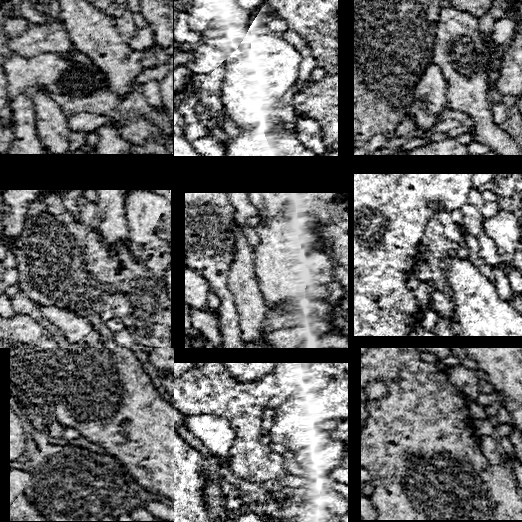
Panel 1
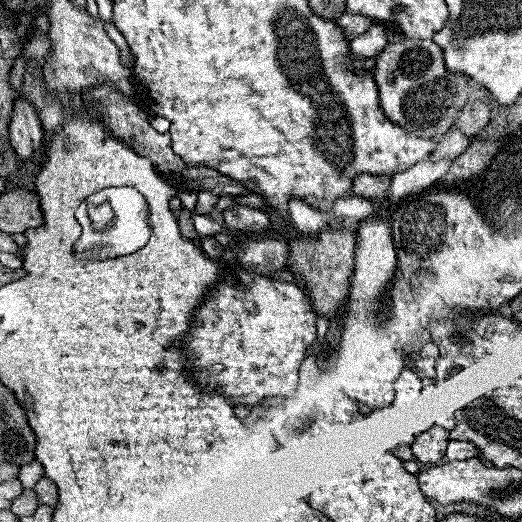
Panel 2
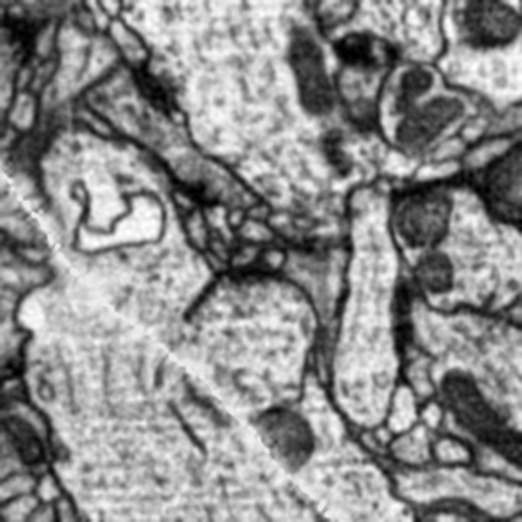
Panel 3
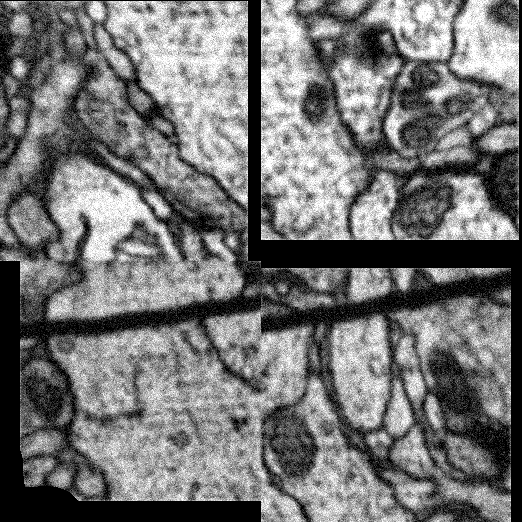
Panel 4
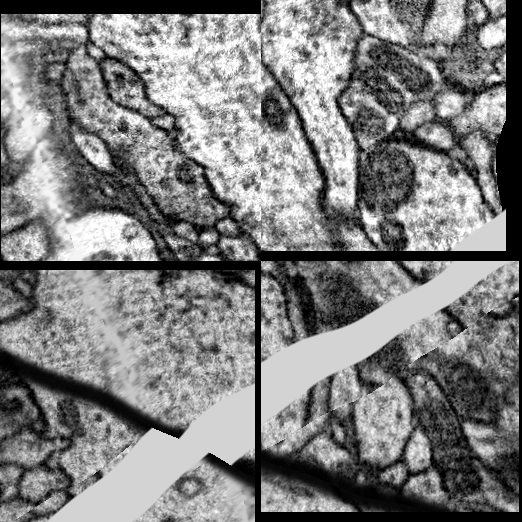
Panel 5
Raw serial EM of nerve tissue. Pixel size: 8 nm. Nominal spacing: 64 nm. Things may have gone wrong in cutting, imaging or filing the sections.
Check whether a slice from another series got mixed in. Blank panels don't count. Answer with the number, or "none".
1

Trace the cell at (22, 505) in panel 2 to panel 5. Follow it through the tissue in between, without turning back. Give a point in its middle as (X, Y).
(37, 484)

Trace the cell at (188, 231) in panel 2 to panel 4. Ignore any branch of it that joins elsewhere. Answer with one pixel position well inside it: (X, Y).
(194, 251)

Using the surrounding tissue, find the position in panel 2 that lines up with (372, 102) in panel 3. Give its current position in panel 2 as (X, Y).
(372, 82)

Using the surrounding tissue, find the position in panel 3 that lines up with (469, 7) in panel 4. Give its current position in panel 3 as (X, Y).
(460, 13)

